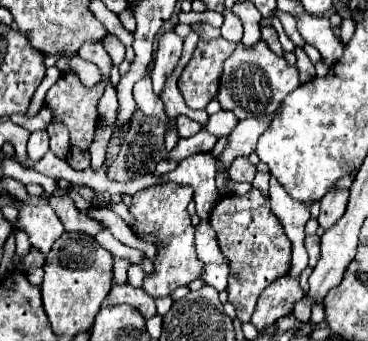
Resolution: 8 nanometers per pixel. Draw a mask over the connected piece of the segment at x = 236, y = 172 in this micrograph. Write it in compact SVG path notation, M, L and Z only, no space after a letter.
M236 158L230 166L232 182L252 182L256 174L256 166L252 166L246 158Z

